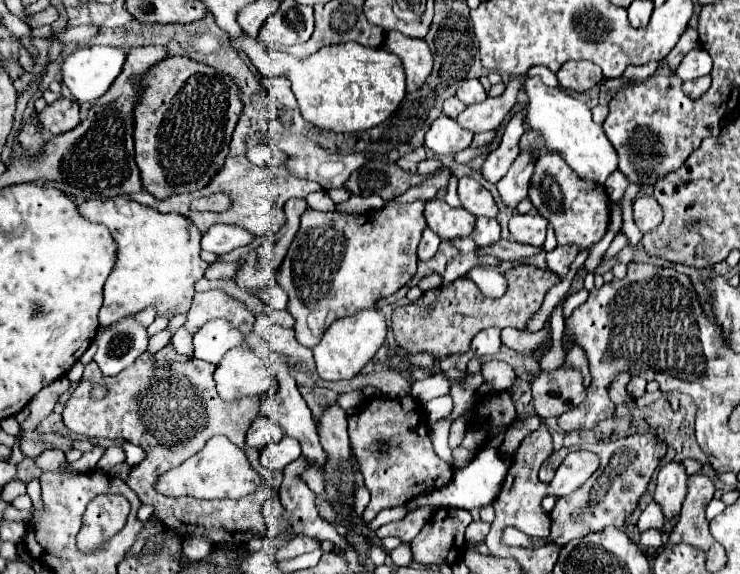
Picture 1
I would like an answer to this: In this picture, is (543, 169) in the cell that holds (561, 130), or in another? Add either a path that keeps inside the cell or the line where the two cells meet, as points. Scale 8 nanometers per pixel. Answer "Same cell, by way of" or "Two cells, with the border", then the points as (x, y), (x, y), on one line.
Two cells, with the border (528, 129), (540, 131), (542, 144), (549, 151), (557, 152), (560, 156), (563, 156), (564, 160), (580, 178), (604, 185)

